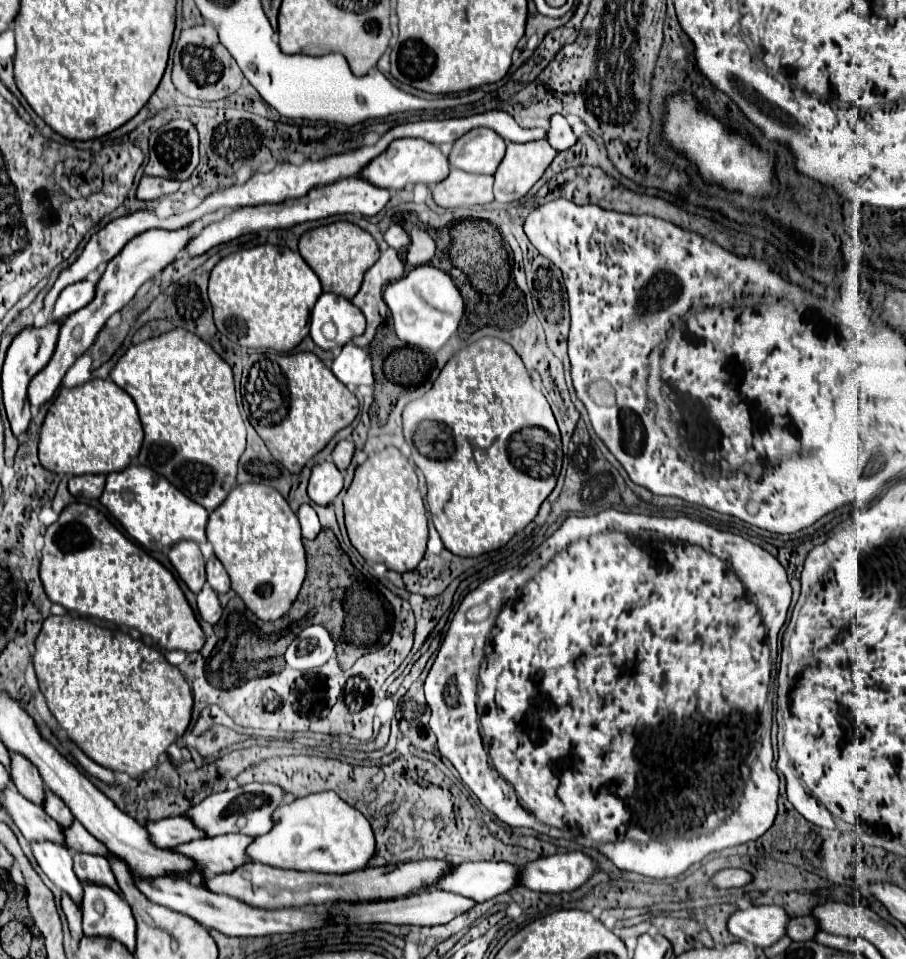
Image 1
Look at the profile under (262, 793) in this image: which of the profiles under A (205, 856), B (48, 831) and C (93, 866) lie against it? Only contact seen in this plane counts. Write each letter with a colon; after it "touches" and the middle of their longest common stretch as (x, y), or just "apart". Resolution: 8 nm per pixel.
A: touches (229, 833)
B: apart
C: apart

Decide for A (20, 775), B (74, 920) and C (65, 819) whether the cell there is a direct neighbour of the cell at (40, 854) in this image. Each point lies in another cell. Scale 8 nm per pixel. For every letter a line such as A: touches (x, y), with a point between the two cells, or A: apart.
A: apart
B: touches (72, 899)
C: apart

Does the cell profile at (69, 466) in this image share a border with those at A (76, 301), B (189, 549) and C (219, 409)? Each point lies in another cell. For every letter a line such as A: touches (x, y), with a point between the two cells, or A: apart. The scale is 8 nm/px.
A: apart
B: apart
C: touches (137, 411)

